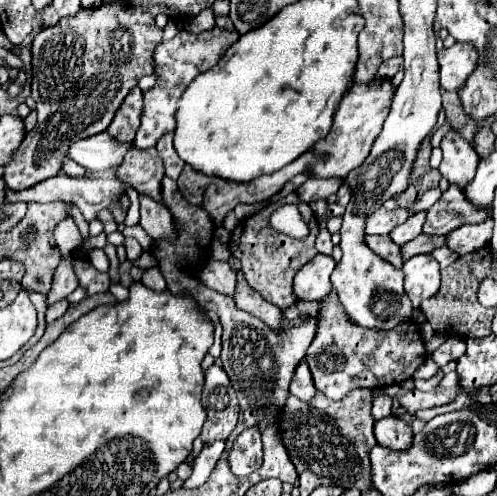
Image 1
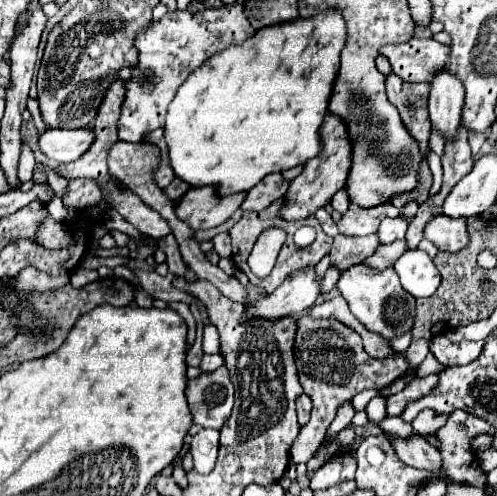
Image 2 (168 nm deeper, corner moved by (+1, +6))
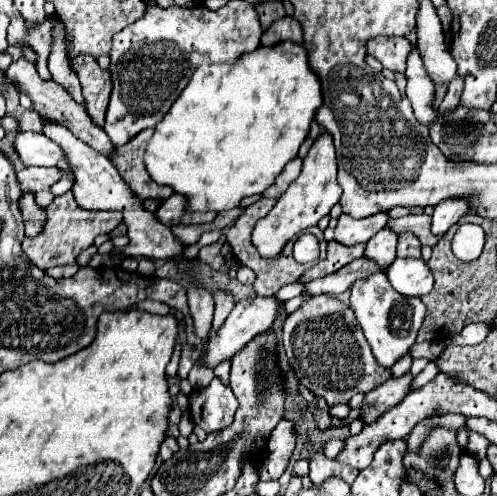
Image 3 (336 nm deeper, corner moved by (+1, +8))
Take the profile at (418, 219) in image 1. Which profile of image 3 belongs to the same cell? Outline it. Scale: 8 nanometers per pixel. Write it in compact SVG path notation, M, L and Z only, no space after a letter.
M384 228L382 232L378 232L368 240L364 258L376 262L382 270L388 268L396 260L396 240L398 236L394 236L388 228Z

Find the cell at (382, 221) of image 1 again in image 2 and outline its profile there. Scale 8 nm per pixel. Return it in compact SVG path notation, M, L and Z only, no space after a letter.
M380 204L380 206L372 206L372 208L360 208L360 206L352 206L352 210L348 210L342 220L338 222L338 230L346 236L366 236L366 234L374 234L380 226L380 222L386 216L398 216L400 210L394 204Z

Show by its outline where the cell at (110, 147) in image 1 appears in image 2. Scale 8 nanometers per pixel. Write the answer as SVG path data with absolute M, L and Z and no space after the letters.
M80 128L80 130L46 130L40 136L40 150L50 158L58 162L76 162L90 144L94 144L94 130Z

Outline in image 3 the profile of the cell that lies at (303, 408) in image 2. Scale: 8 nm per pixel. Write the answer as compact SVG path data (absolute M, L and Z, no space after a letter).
M280 420L268 438L268 446L264 452L264 464L258 470L260 480L278 480L284 474L292 458L294 446L296 446L294 424L288 420Z

